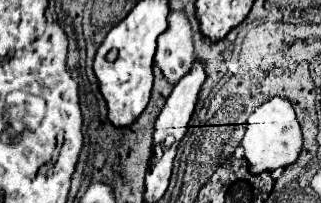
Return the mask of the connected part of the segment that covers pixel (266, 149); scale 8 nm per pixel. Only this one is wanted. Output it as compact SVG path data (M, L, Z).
M280 96L260 104L246 122L246 134L240 146L244 148L244 158L248 162L250 174L272 172L276 168L286 168L294 164L302 150L302 132L300 132L300 124L296 120L292 104Z

